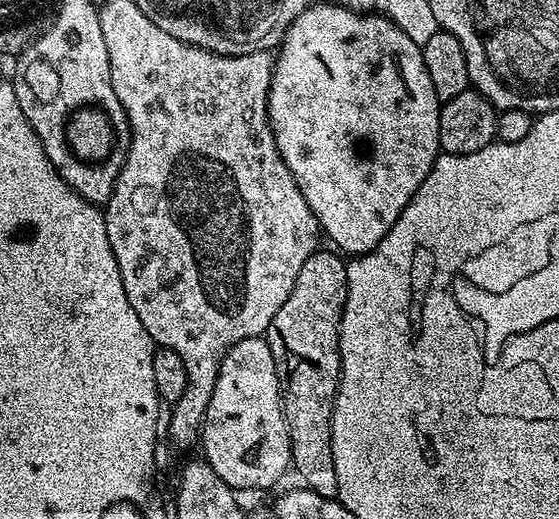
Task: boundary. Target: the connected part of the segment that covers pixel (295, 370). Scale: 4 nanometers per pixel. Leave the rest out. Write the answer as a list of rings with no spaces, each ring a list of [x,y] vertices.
[[[319,249],[312,253],[312,257],[308,257],[308,261],[304,261],[300,273],[296,276],[296,285],[292,285],[292,293],[288,293],[288,301],[284,301],[284,305],[280,309],[280,313],[276,313],[272,324],[273,334],[278,334],[280,342],[286,345],[286,351],[290,355],[295,355],[294,364],[290,367],[290,376],[284,379],[284,410],[286,412],[286,424],[288,425],[288,437],[290,438],[290,461],[293,470],[298,470],[298,475],[303,479],[305,490],[315,491],[320,497],[325,499],[337,499],[338,486],[336,485],[336,467],[332,461],[332,413],[334,412],[334,398],[338,395],[338,380],[342,378],[342,354],[338,351],[338,328],[342,325],[342,310],[346,304],[346,265],[347,260],[343,258],[337,250]]]

